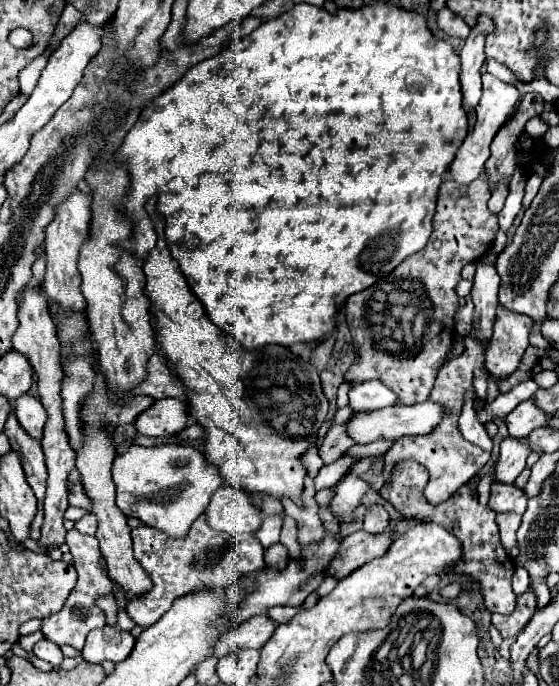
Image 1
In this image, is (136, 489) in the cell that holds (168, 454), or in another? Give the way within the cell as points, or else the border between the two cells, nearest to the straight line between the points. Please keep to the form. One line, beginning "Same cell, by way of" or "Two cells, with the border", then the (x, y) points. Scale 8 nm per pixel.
Same cell, by way of (141, 482)

